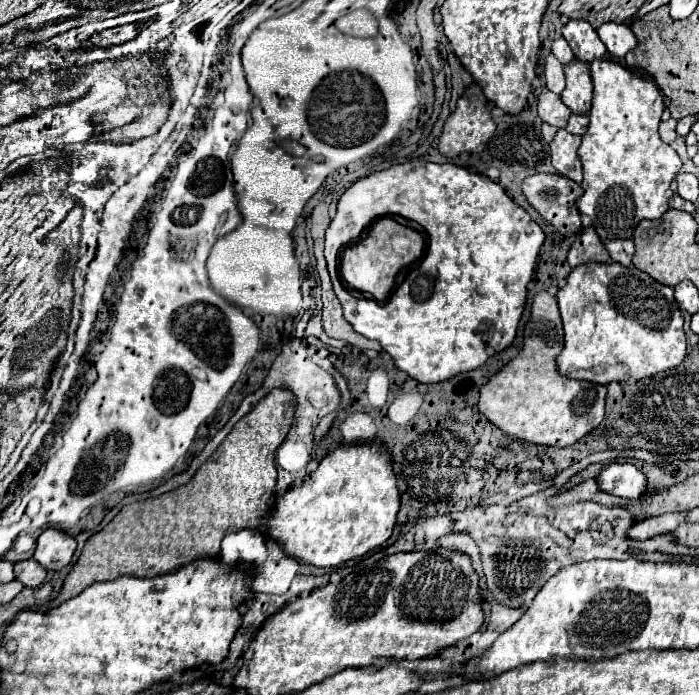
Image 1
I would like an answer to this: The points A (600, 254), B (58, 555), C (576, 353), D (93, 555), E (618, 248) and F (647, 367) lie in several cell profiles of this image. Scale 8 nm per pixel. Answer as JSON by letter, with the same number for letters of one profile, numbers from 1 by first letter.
{"A":1,"B":2,"C":3,"D":4,"E":5,"F":3}

